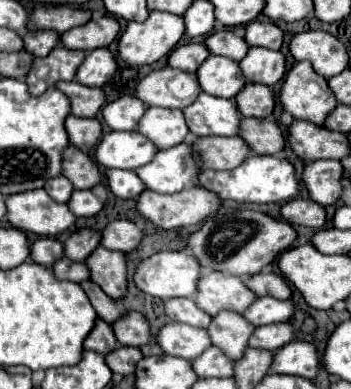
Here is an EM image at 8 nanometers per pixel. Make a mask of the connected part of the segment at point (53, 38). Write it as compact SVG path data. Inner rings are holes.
M27 31L23 35L25 51L33 53L35 57L47 57L55 45L59 45L59 33L55 31Z

